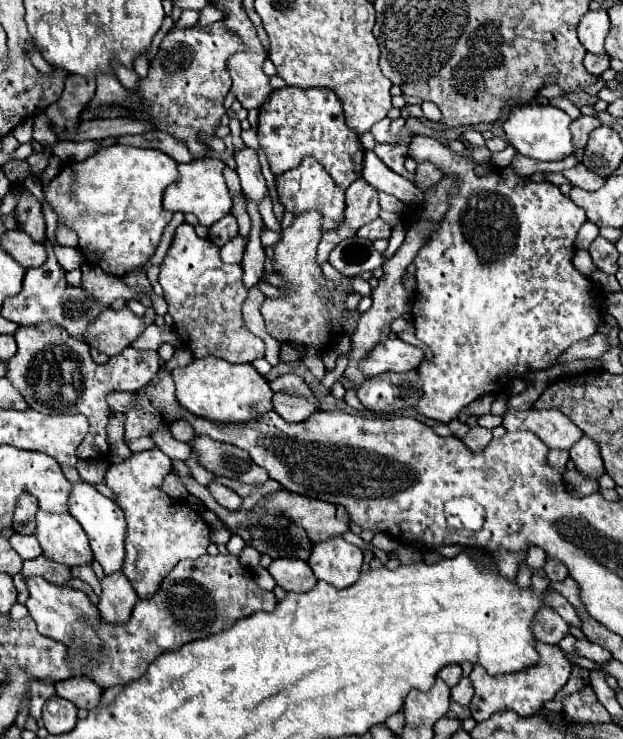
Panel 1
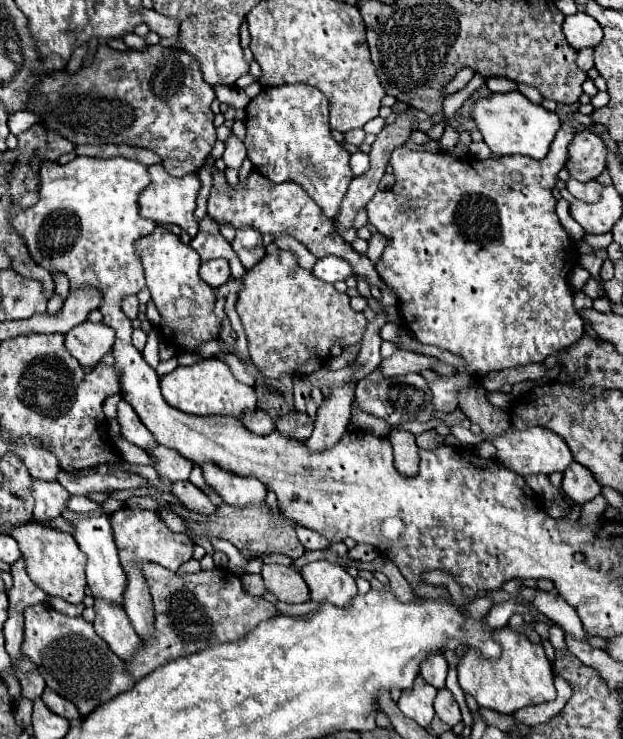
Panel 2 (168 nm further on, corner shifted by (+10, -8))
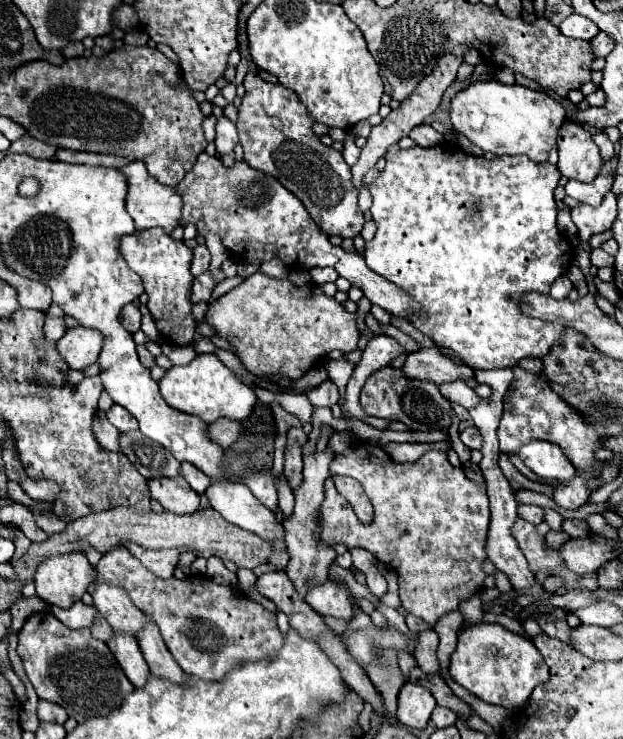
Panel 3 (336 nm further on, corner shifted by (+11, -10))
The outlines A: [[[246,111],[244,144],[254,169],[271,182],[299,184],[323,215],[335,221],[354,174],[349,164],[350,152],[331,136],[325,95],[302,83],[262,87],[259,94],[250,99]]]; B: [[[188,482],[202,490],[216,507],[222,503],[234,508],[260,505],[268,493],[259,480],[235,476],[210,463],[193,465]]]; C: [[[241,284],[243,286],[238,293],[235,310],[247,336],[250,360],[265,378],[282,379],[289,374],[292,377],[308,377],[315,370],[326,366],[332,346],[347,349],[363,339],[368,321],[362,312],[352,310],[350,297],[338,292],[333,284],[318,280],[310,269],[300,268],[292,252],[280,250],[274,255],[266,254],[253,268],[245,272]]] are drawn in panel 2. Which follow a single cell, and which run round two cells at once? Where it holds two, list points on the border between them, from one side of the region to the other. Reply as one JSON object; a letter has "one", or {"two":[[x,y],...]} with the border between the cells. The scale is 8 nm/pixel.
{"A":"one","B":{"two":[[200,465],[204,480],[222,502]]},"C":"one"}

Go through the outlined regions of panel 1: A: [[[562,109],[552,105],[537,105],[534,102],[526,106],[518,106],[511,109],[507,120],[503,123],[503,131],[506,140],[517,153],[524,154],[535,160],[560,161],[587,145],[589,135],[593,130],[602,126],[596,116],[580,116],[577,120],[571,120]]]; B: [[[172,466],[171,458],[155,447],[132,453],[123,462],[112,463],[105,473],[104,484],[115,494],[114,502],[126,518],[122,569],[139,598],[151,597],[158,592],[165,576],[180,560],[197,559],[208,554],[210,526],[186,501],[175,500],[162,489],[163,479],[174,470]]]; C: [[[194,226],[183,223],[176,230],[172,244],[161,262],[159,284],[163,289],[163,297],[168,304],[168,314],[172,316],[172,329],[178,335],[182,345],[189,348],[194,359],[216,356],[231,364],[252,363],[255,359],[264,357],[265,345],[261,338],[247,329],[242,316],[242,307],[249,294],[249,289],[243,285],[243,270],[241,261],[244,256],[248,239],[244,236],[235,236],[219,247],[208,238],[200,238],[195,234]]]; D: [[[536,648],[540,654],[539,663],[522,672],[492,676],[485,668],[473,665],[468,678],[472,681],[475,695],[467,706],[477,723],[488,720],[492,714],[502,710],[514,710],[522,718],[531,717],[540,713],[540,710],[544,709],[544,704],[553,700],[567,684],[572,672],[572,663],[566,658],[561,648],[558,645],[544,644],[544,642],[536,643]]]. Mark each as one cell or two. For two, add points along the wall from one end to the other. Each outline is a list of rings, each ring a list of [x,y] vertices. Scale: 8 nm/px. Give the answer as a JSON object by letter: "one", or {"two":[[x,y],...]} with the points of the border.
{"A":{"two":[[572,120],[569,128],[575,150]]},"B":"one","C":{"two":[[220,247],[219,256],[226,263],[240,263]]},"D":"one"}

